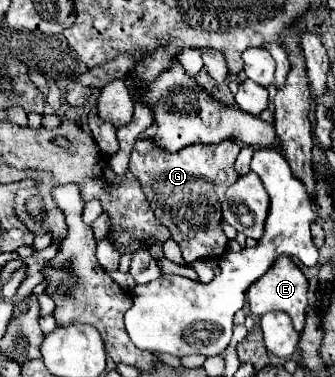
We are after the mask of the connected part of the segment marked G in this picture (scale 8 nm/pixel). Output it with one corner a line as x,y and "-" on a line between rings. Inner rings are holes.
138,140
130,154
128,170
138,178
158,220
172,232
188,264
198,258
220,258
226,252
226,236
220,230
222,200
230,184
238,180
234,160
238,144
228,140
220,144
194,144
174,154
162,150
154,140

